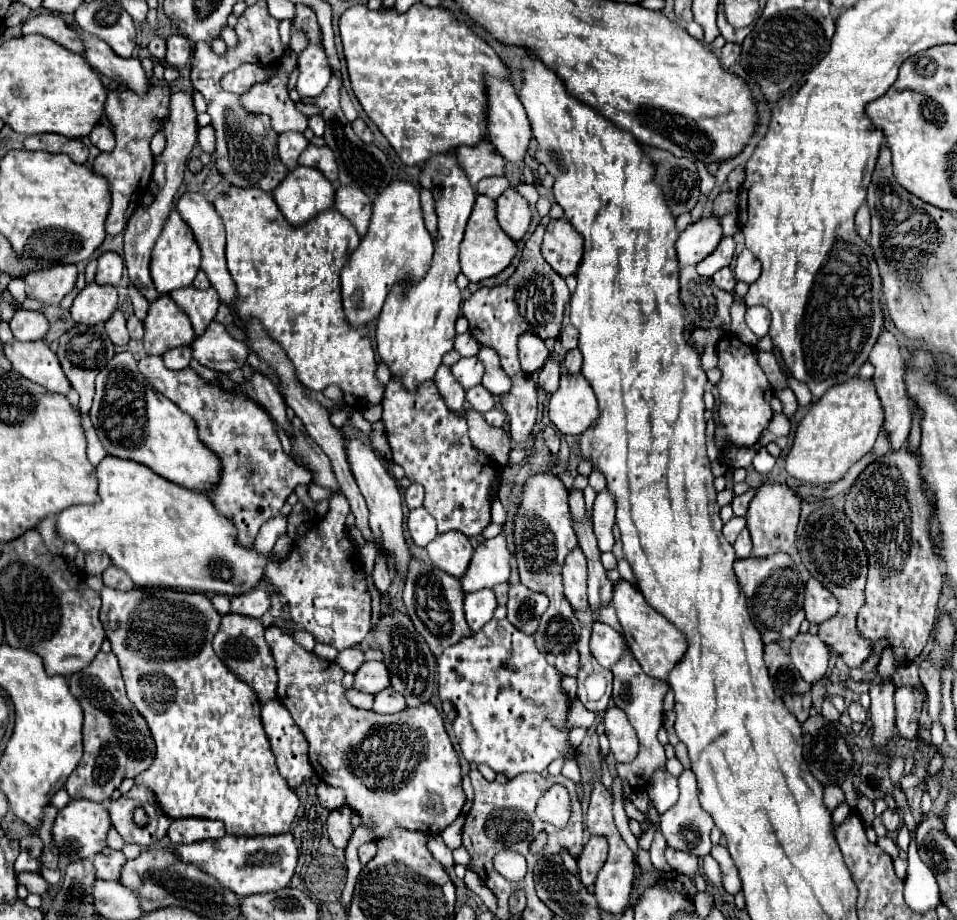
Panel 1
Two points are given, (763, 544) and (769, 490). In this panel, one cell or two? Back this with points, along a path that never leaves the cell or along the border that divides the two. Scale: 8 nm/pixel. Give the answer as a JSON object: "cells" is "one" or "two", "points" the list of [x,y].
{"cells":"one","points":[[766,540]]}

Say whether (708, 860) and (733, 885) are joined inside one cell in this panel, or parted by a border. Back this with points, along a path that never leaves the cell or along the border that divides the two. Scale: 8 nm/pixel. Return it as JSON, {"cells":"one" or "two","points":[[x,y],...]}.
{"cells":"two","points":[[711,853],[712,857],[714,857],[714,859],[716,859],[716,861],[718,862],[718,865],[720,865],[720,871],[722,871],[722,891]]}

